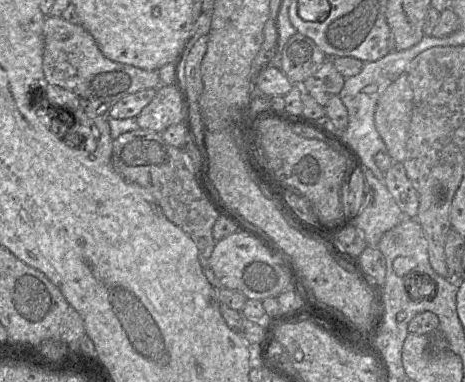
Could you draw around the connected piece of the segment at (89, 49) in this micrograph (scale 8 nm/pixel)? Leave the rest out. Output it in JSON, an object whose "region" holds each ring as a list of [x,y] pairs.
{"region":[[[45,16],[43,25],[43,72],[47,82],[62,87],[79,98],[115,104],[123,97],[143,89],[160,86],[158,70],[144,70],[106,58],[93,37],[81,26],[61,17]]]}

